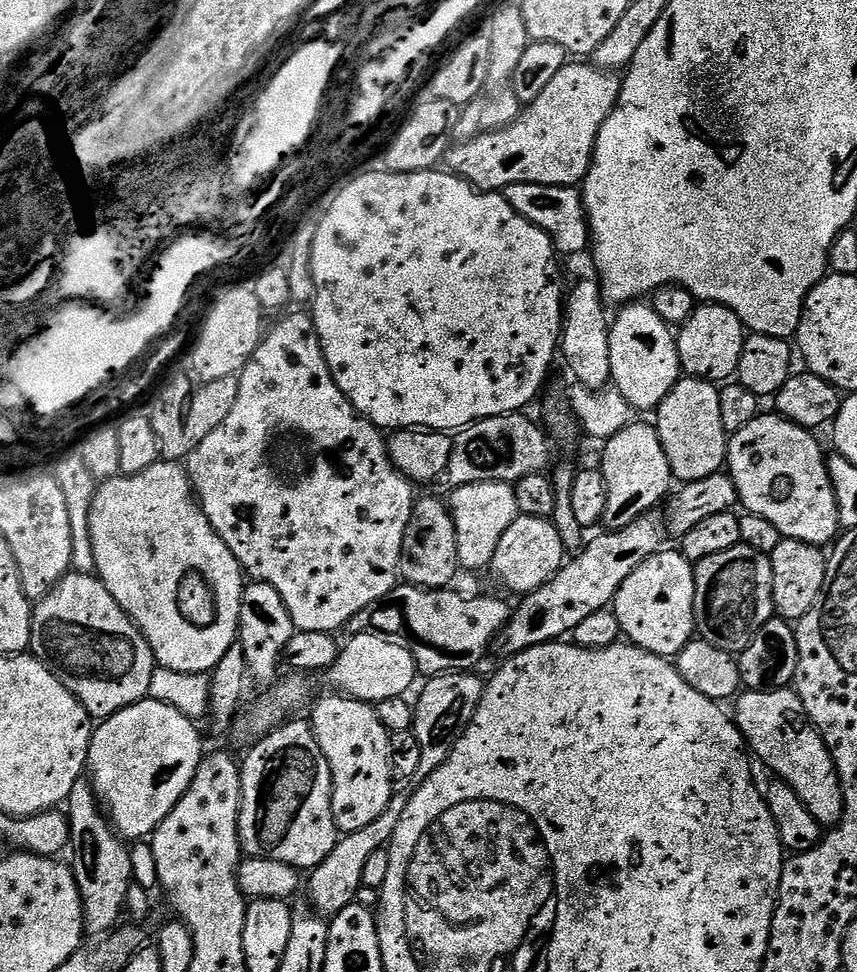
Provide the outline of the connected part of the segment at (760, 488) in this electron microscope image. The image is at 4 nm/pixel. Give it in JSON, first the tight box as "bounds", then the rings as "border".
{"bounds":[727,414,841,546],"border":[[[761,414],[742,430],[731,433],[728,441],[727,475],[731,476],[736,487],[739,507],[749,516],[766,518],[766,522],[779,530],[786,540],[801,540],[807,544],[828,546],[837,539],[841,531],[838,502],[834,486],[830,482],[826,452],[820,449],[813,433],[807,428],[785,420],[779,414]]]}

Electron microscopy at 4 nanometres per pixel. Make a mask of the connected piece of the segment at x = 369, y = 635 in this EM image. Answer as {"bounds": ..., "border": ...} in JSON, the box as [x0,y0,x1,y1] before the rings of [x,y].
{"bounds":[326,630,418,705],"border":[[[369,630],[357,632],[340,650],[340,657],[334,667],[329,668],[326,679],[333,684],[333,689],[356,700],[365,700],[370,705],[377,705],[386,698],[398,698],[408,694],[412,683],[418,679],[414,654],[405,645],[387,636],[378,636]]]}

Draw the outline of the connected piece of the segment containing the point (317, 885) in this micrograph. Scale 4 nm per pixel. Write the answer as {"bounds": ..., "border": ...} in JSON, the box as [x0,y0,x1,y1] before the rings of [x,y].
{"bounds":[306,795,407,918],"border":[[[393,795],[386,810],[382,810],[382,814],[378,814],[378,818],[370,822],[370,826],[362,826],[362,830],[354,830],[341,835],[337,839],[334,850],[326,854],[326,858],[319,866],[311,869],[309,876],[312,877],[309,880],[307,877],[306,892],[308,888],[307,899],[317,912],[331,918],[337,916],[342,910],[346,910],[346,906],[357,903],[359,896],[356,895],[364,888],[362,869],[366,866],[370,854],[374,854],[374,850],[387,848],[391,844],[394,830],[398,830],[398,822],[402,822],[402,812],[406,810],[407,805],[407,795]]]}

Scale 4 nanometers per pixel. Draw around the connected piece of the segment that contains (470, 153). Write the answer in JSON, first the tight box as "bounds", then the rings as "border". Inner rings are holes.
{"bounds":[446,62,622,193],"border":[[[569,62],[554,74],[554,78],[538,94],[532,104],[521,111],[518,119],[493,132],[482,134],[473,140],[456,142],[446,153],[446,168],[453,176],[460,176],[473,188],[482,192],[503,193],[515,184],[541,184],[542,186],[562,186],[570,188],[579,185],[592,165],[592,155],[598,134],[616,109],[620,101],[622,80],[617,73],[604,72],[588,62]]]}

